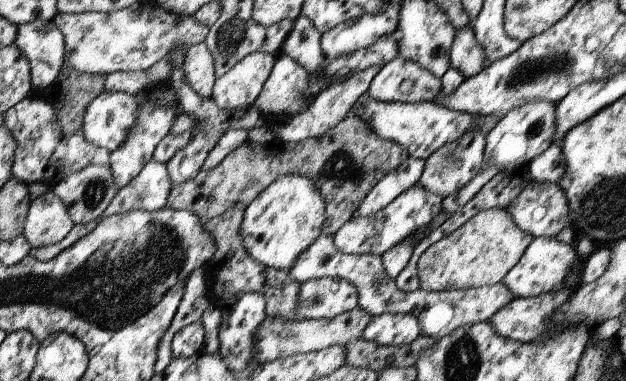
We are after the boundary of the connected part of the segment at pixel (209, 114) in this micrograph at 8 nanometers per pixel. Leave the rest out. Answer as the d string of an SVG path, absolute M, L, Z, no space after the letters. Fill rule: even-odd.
M174 50L174 52L168 52L168 58L172 60L172 74L170 74L170 85L172 90L176 92L176 98L180 102L180 108L184 113L188 114L195 122L194 128L189 129L192 132L192 140L188 140L188 144L184 148L180 148L180 152L176 152L170 160L168 160L166 166L170 180L172 180L172 186L182 184L191 177L195 177L202 169L202 166L208 157L209 153L214 149L218 140L228 131L230 128L244 128L244 130L251 130L256 126L263 126L264 120L261 111L259 111L253 104L246 108L246 110L226 110L220 106L216 106L216 102L211 97L202 98L199 94L196 94L188 82L184 82L184 72L182 72L182 64L184 64L184 50Z

